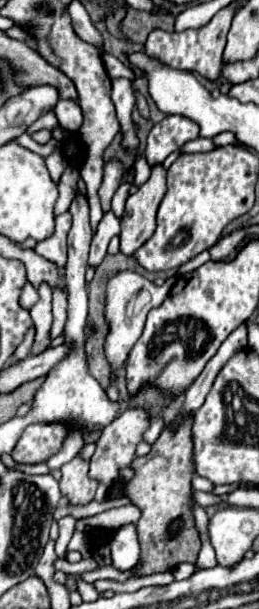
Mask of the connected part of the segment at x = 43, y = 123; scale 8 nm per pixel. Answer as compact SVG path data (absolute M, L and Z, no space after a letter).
M47 112L47 114L43 114L39 120L35 120L31 126L29 126L29 134L33 134L33 132L37 132L37 130L43 130L43 128L47 128L47 130L55 130L55 128L61 128L61 124L59 124L59 120L57 120L57 116L53 114L53 112Z

